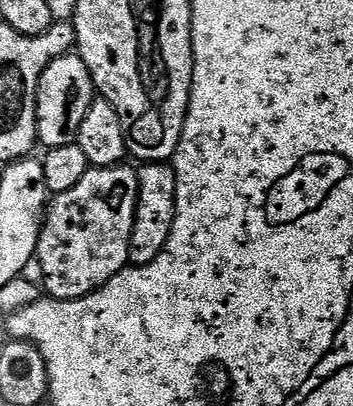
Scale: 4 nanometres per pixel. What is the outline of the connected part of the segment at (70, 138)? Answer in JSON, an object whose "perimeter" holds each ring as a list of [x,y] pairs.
{"perimeter":[[[76,53],[61,55],[39,77],[37,86],[37,138],[45,149],[71,146],[77,142],[79,125],[87,117],[95,98],[93,78],[87,65]]]}

